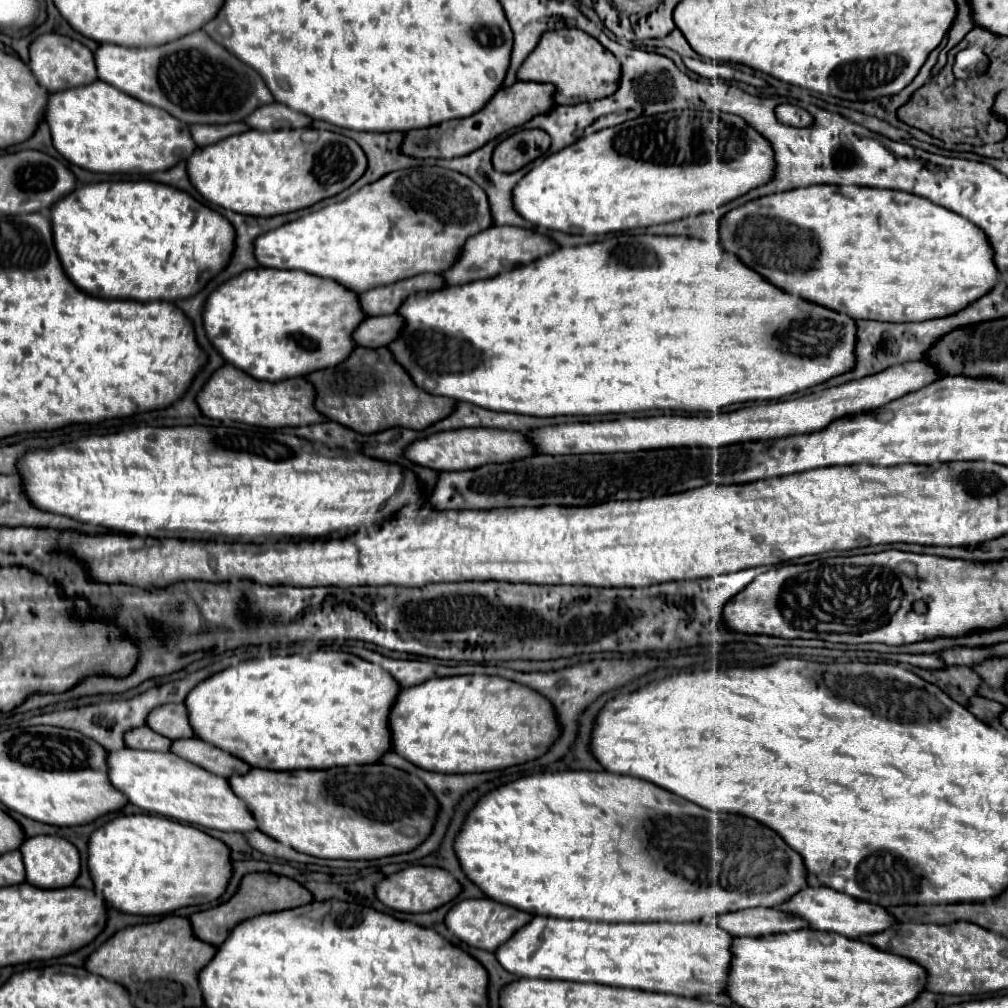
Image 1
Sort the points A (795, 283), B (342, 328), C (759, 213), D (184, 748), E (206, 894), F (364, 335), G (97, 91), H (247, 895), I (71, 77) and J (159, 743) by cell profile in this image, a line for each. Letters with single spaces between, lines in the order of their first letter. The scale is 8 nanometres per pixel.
A C
B
D
E
F
G
H
I
J

